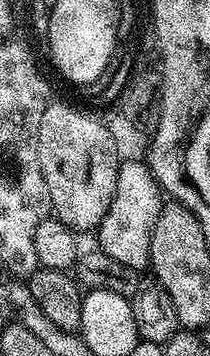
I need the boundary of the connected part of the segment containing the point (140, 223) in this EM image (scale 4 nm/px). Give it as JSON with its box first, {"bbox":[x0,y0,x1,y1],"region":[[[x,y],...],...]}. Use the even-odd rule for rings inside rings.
{"bbox":[95,160,163,272],"region":[[[127,160],[117,169],[115,196],[111,196],[111,208],[107,208],[107,216],[103,216],[95,231],[96,245],[111,260],[119,260],[119,264],[127,264],[127,268],[138,272],[148,271],[151,232],[155,232],[155,220],[159,220],[162,205],[163,191],[148,165],[144,161]]]}

